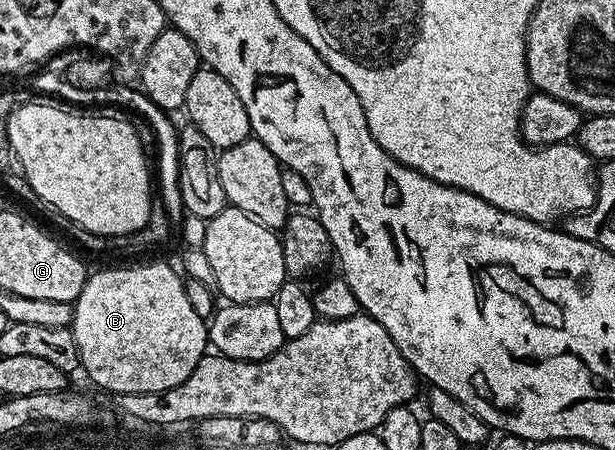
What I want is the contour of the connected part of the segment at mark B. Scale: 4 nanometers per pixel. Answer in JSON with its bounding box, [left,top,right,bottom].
[74,262,208,396]

